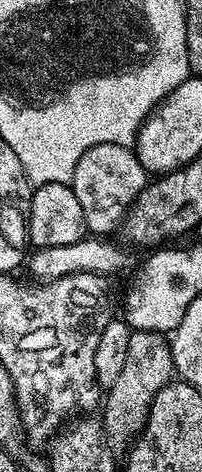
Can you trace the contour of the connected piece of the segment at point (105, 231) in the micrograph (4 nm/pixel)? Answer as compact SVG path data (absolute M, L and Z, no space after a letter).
M97 144L93 148L89 148L85 152L85 156L81 156L81 160L77 160L77 168L73 172L73 180L69 185L81 204L81 212L85 216L88 231L95 236L107 236L110 235L109 232L114 226L116 229L126 218L127 211L131 209L131 205L147 186L148 181L147 170L137 160L132 147L121 144Z

